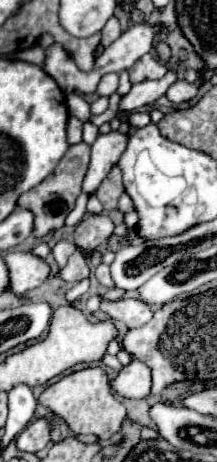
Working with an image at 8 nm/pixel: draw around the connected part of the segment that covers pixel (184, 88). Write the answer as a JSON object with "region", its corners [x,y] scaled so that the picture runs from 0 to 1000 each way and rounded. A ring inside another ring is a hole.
{"region":[[[806,180],[770,193],[760,210],[788,219],[788,223],[843,223],[843,219],[871,219],[908,206],[908,193],[917,193],[917,180],[899,184],[871,184],[871,180]]]}

